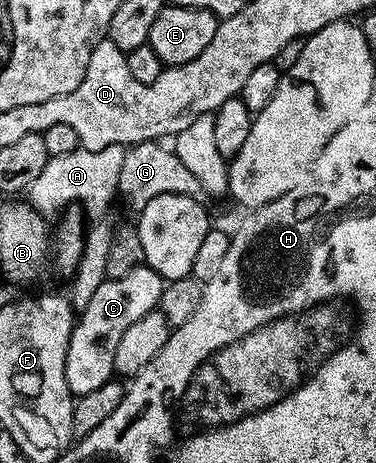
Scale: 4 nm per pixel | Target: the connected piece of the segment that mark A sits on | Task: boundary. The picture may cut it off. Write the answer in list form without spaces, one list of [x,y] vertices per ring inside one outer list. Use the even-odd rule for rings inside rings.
[[[111,145],[102,151],[78,149],[64,157],[49,157],[47,165],[43,165],[43,173],[39,173],[29,186],[28,202],[46,217],[56,216],[76,205],[90,220],[102,218],[108,212],[105,210],[112,205],[113,198],[118,198],[125,153],[124,146]]]

